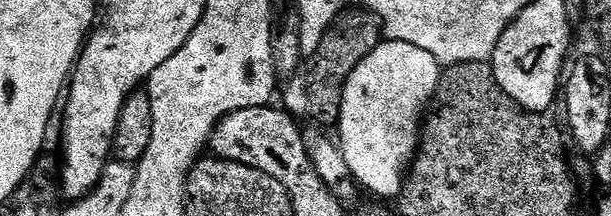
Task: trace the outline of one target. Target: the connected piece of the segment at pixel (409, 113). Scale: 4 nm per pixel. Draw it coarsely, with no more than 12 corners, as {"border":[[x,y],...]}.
{"border":[[390,40],[353,68],[337,142],[350,177],[395,200],[440,77]]}

